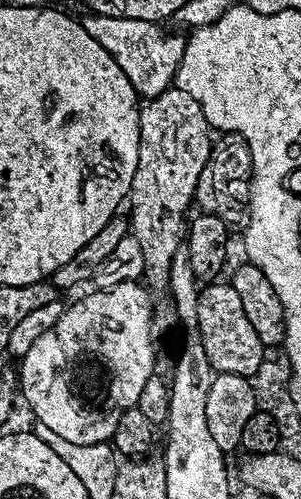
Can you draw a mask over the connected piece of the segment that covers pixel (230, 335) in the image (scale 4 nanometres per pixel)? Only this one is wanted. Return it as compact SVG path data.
M217 280L206 285L197 295L197 327L203 340L203 348L207 348L207 360L217 374L243 374L250 376L259 368L264 358L266 346L255 336L255 328L251 328L251 320L247 320L247 312L243 312L243 303L239 300L239 292L235 292L232 284Z

